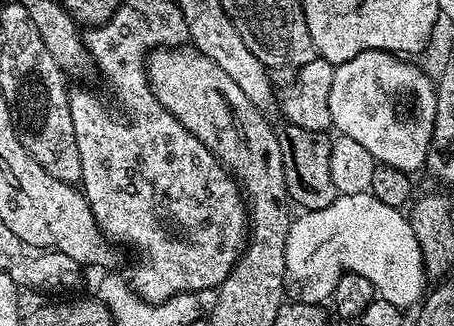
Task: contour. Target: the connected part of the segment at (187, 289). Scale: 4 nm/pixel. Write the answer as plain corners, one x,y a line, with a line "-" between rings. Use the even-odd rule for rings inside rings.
146,88
137,90
131,97
131,113
139,120
136,125
118,121
97,96
85,89
79,89
76,93
74,90
67,102
73,115
73,131
77,135
81,192
91,204
95,222
112,242
128,241
131,245
143,248
143,254
139,257
139,270
136,271
135,278
129,281
130,288
150,303
169,300
178,293
199,295
202,294
202,289
218,290
223,280
231,274
231,267
238,261
249,233
249,217
240,194
236,192
236,182
229,176
228,170
170,111
163,109
-
155,205
168,209
172,219
180,221
187,228
188,235
192,237
188,245
170,241
159,230
159,225
155,222

